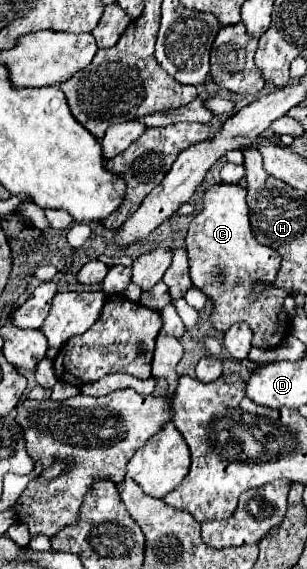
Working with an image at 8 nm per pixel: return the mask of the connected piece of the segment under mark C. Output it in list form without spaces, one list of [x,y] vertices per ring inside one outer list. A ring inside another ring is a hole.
[[[221,183],[205,191],[203,209],[193,217],[187,233],[187,253],[193,285],[213,301],[211,323],[225,331],[233,323],[247,323],[253,331],[253,347],[271,349],[285,341],[291,329],[291,319],[283,311],[283,301],[291,295],[273,285],[279,271],[279,253],[257,243],[249,223],[245,203],[247,191],[241,185]],[[257,281],[267,283],[261,293],[253,291]]]

